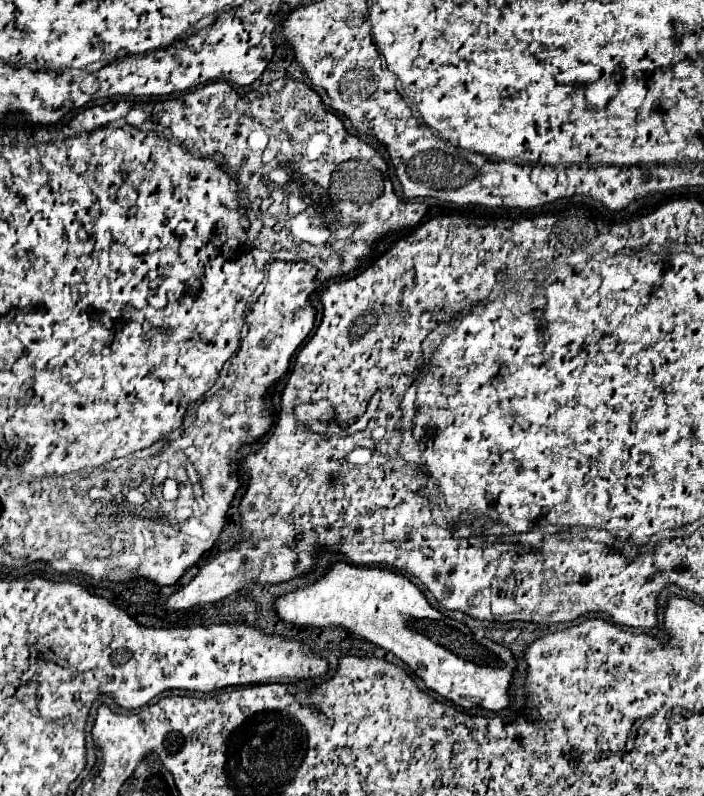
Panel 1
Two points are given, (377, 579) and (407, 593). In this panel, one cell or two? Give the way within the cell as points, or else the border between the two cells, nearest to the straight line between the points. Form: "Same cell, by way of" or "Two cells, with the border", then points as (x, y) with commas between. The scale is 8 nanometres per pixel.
Same cell, by way of (392, 586)

